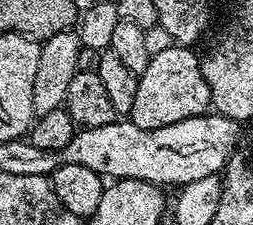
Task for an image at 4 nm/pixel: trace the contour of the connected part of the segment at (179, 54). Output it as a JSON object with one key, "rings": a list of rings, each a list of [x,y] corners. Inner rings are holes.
{"rings":[[[173,45],[162,49],[162,53],[153,55],[150,65],[138,77],[138,93],[134,97],[134,109],[130,122],[138,125],[138,129],[162,129],[162,125],[178,125],[178,121],[186,121],[190,117],[205,114],[212,106],[210,85],[206,85],[206,77],[200,68],[202,59],[195,55],[188,45]]]}

